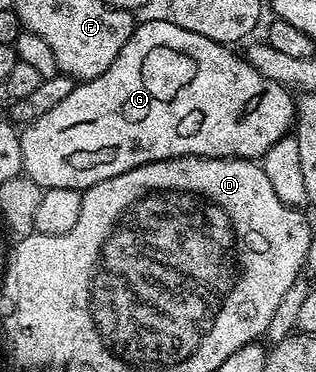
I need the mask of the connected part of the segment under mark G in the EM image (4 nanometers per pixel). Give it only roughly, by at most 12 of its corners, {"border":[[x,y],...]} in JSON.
{"border":[[137,22],[19,132],[82,193],[163,159],[259,160],[289,88],[231,46]]}

